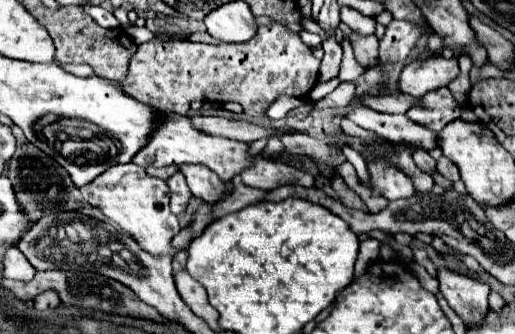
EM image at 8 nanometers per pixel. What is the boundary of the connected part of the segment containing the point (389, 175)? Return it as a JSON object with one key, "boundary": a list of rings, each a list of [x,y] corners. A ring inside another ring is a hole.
{"boundary":[[[375,160],[369,164],[369,174],[371,174],[371,184],[373,190],[387,200],[397,200],[397,198],[411,198],[415,194],[415,188],[411,180],[399,172],[397,168],[389,166],[385,160]]]}

